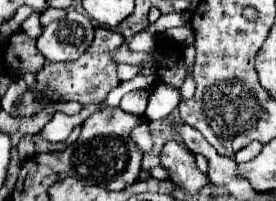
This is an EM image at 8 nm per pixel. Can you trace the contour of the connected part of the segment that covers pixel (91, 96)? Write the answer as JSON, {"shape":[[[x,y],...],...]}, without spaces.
{"shape":[[[95,28],[95,38],[91,42],[91,46],[85,50],[85,54],[75,60],[75,62],[63,62],[63,64],[55,64],[55,62],[47,62],[41,72],[37,74],[37,90],[41,94],[39,100],[33,98],[33,94],[27,90],[25,100],[21,100],[21,116],[33,116],[41,110],[41,102],[59,102],[59,98],[63,100],[77,100],[83,106],[87,104],[99,104],[101,100],[107,98],[109,90],[115,88],[119,84],[117,80],[117,72],[115,72],[115,60],[113,54],[115,50],[125,42],[125,38],[109,28]]]}

